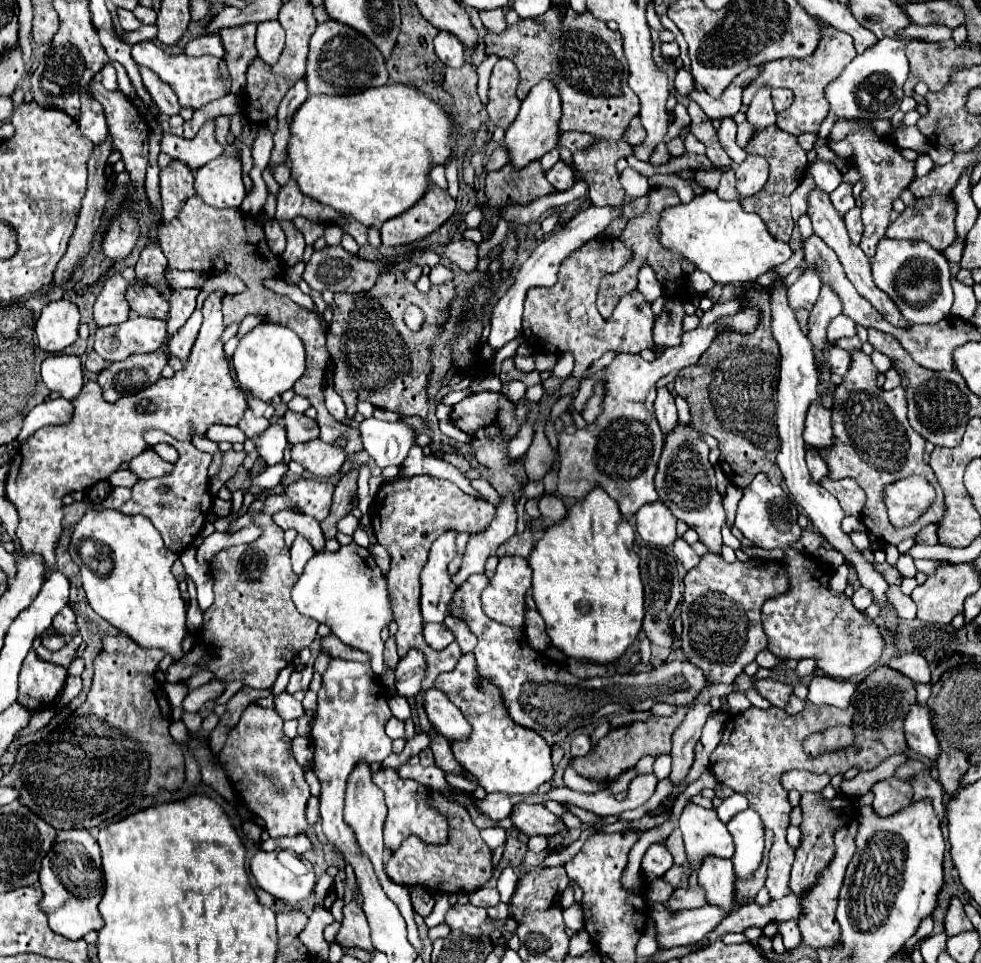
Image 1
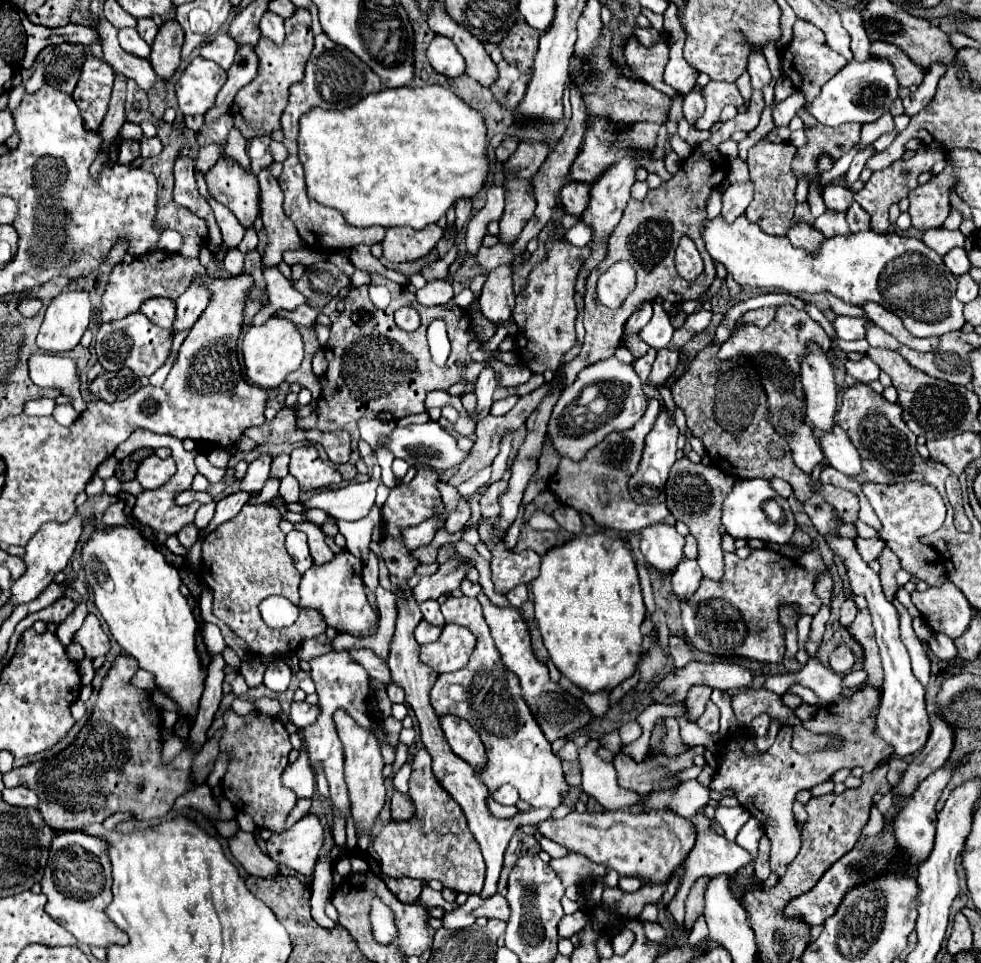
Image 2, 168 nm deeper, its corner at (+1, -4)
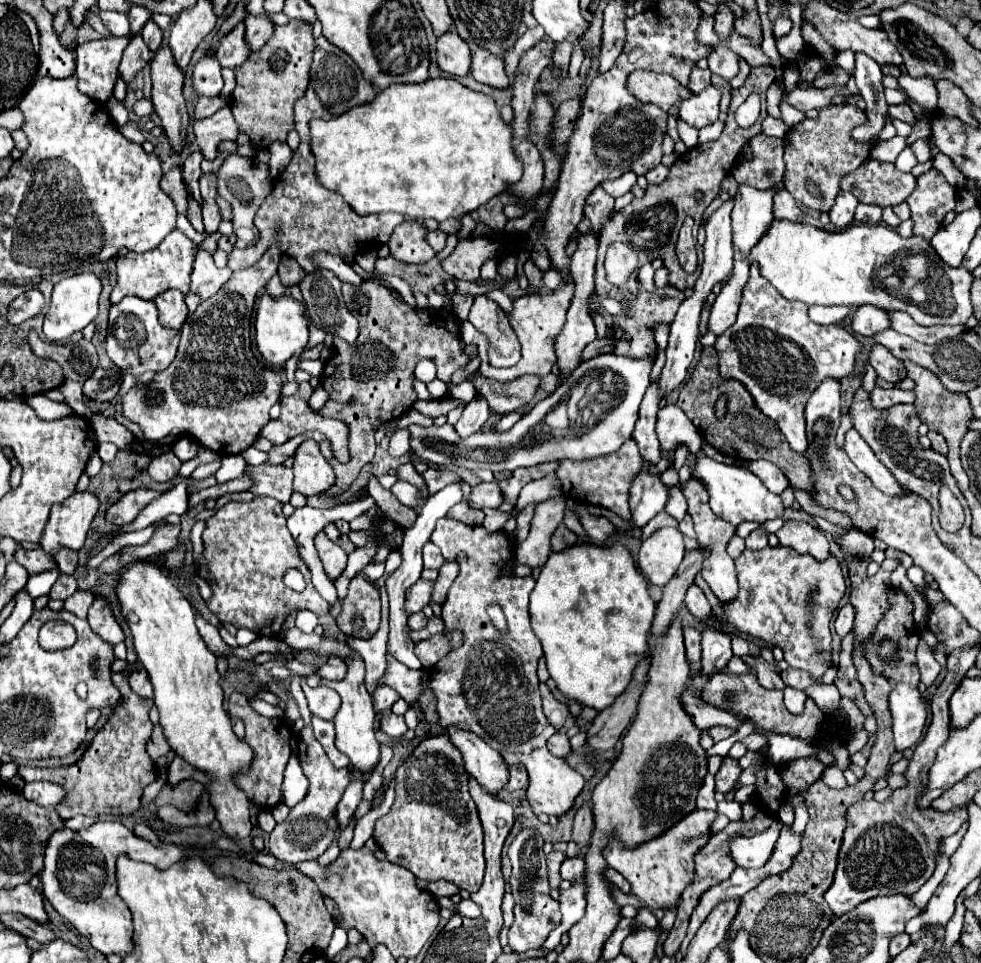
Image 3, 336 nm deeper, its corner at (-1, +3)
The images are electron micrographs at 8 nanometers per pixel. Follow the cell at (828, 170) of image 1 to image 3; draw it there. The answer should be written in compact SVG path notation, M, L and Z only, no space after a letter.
M839 191L837 199L835 199L835 205L833 209L829 211L829 217L831 217L831 223L835 227L847 227L853 219L855 219L855 209L857 209L859 201L855 201L855 195L851 193L845 193L845 191Z

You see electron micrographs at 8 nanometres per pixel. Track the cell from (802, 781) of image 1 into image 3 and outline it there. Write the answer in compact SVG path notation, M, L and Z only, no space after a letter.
M837 765L825 769L825 773L821 775L821 781L827 783L829 787L833 787L833 789L845 789L845 787L847 787L845 775L843 775L843 771L841 771Z

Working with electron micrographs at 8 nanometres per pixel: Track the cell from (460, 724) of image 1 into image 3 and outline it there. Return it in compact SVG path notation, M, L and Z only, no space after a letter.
M447 729L447 733L463 753L469 775L473 775L487 793L499 795L509 781L509 767L503 757L499 757L499 753L495 753L485 741L479 741L475 733L459 733L459 729Z

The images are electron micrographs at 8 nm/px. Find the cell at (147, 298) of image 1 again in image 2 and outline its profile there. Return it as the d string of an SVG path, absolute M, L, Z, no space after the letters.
M169 298L145 300L143 306L139 308L139 312L143 312L153 324L171 328L173 320L175 320L175 300L169 300Z

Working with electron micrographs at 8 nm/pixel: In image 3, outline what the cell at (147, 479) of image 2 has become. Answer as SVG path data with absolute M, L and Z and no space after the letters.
M165 451L157 457L153 457L153 461L149 463L149 475L151 479L163 483L163 481L171 481L179 475L179 467L181 467L181 461L177 459L177 455L173 451Z

